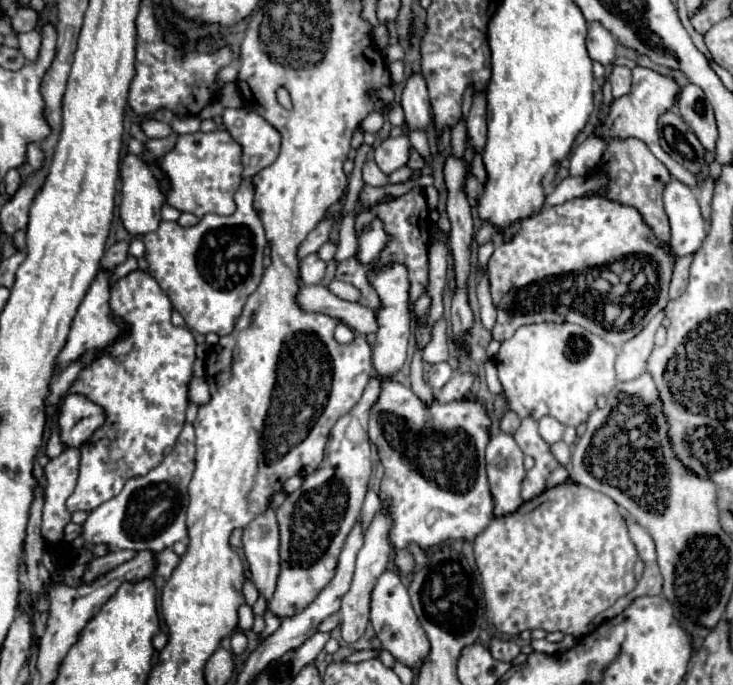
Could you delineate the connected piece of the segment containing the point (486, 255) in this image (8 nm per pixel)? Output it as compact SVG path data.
M486 243L486 245L482 245L482 247L478 249L478 269L484 269L484 271L486 271L488 259L490 259L490 255L492 255L492 251L494 251L494 243Z

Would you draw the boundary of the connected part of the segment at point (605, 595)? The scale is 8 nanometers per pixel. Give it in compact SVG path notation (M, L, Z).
M578 483L550 487L536 499L522 503L518 511L496 517L486 531L476 537L474 557L482 575L488 621L506 635L542 627L544 631L562 631L564 635L570 633L580 639L594 629L592 619L598 613L612 607L616 599L628 595L636 587L634 563L638 551L628 537L624 515L608 495Z

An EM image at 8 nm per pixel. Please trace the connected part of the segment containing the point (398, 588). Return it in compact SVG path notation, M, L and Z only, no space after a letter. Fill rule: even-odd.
M384 571L372 591L372 609L370 609L370 621L374 625L376 637L382 643L382 649L390 651L396 661L410 669L422 667L422 659L430 653L430 643L426 643L426 633L422 631L418 617L412 609L410 595L406 587L400 581L400 575L396 571Z

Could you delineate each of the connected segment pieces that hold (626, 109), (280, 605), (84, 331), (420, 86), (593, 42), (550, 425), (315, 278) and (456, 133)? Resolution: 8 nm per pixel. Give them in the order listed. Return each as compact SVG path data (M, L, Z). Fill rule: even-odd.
M638 65L638 67L632 69L632 91L628 95L618 97L612 103L610 113L606 117L606 123L602 123L596 131L606 135L606 137L620 137L620 139L638 137L638 139L642 139L650 147L650 151L668 167L672 177L676 177L678 181L682 181L688 187L696 189L698 187L696 177L690 171L686 171L682 165L672 161L672 157L658 143L658 119L660 119L662 113L666 113L674 105L676 95L678 95L678 85L676 85L676 81L672 77L664 77L664 75L660 75L660 73L656 73L656 71L648 69L648 67Z
M372 377L368 381L360 401L332 427L326 445L326 457L320 467L306 475L302 487L290 493L276 511L280 523L280 577L268 603L268 611L280 619L296 615L302 611L302 607L308 607L318 597L318 591L322 591L322 587L326 587L334 577L342 543L360 515L368 489L372 471L368 415L370 407L378 401L380 383L380 377Z
M100 271L100 275L96 275L96 279L92 281L86 297L82 299L74 321L70 325L70 333L68 339L62 347L62 351L58 353L56 359L56 369L62 371L66 369L70 363L74 363L82 353L90 351L90 349L106 349L110 343L114 343L126 329L124 319L118 319L112 311L110 311L110 287L108 287L108 279L110 279L112 271Z
M412 75L402 93L402 109L408 131L426 131L432 123L428 89L422 75Z
M598 21L590 23L588 27L586 47L588 47L590 59L600 61L602 65L610 65L616 57L616 41L610 35L610 31L606 31Z
M542 417L538 423L540 423L540 435L544 441L556 443L562 439L562 433L566 427L562 423L558 423L554 417Z
M314 253L300 261L300 281L304 285L320 283L320 279L324 277L324 271L326 271L326 263Z
M458 122L458 124L451 130L451 145L452 152L455 157L463 158L466 147L466 122Z

